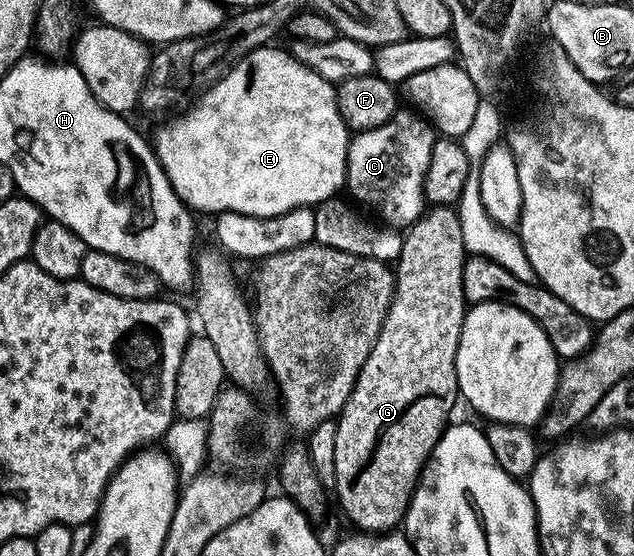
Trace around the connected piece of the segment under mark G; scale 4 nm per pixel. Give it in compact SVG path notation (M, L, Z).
M435 205L424 210L423 216L410 227L406 228L403 235L400 255L393 267L395 276L395 295L386 304L387 315L384 317L377 334L376 343L366 358L364 367L360 369L353 385L349 399L343 407L343 411L337 416L335 428L337 429L337 450L333 453L335 462L335 486L333 495L339 498L339 503L343 506L343 511L356 523L358 530L363 533L391 533L402 524L403 518L407 516L411 494L415 491L415 486L419 483L419 474L430 459L433 449L437 445L439 438L449 426L452 418L451 410L455 407L455 402L460 402L459 382L457 381L457 345L461 341L461 329L469 310L469 304L465 297L465 285L463 284L463 263L469 258L467 250L461 241L461 221L458 210L451 205Z

